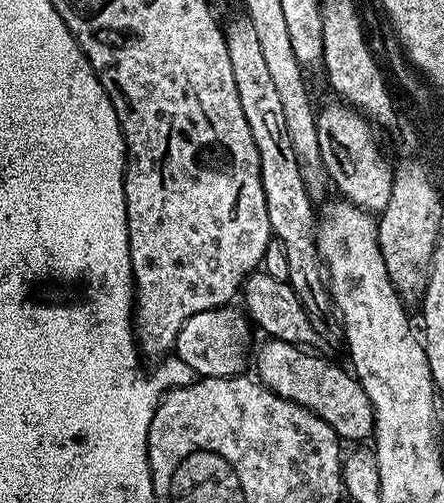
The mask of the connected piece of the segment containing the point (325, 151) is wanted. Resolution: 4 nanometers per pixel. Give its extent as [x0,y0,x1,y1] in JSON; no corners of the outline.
[316,104,394,216]

